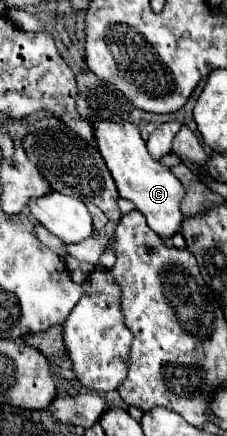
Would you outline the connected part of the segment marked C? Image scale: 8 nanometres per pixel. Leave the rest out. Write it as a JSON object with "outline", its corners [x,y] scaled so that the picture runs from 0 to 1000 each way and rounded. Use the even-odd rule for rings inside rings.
{"outline":[[[410,278],[410,314],[436,337],[436,351],[454,356],[507,420],[524,433],[524,447],[542,456],[568,456],[595,466],[595,479],[612,479],[648,498],[648,516],[700,534],[700,544],[744,548],[762,534],[789,530],[806,511],[797,493],[797,461],[806,461],[806,424],[789,411],[709,378],[692,365],[674,365],[648,346],[639,323],[621,319],[621,305],[604,287],[542,278],[542,282],[498,282],[498,278]]]}

